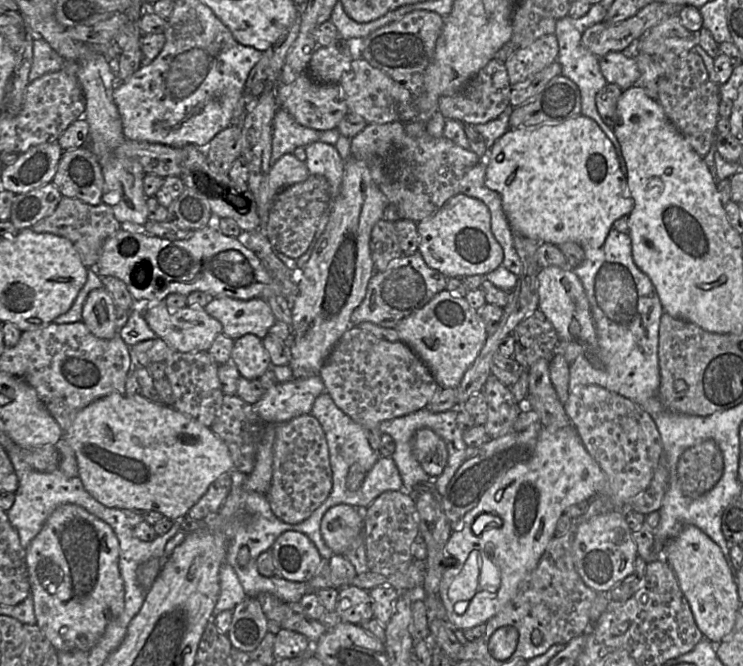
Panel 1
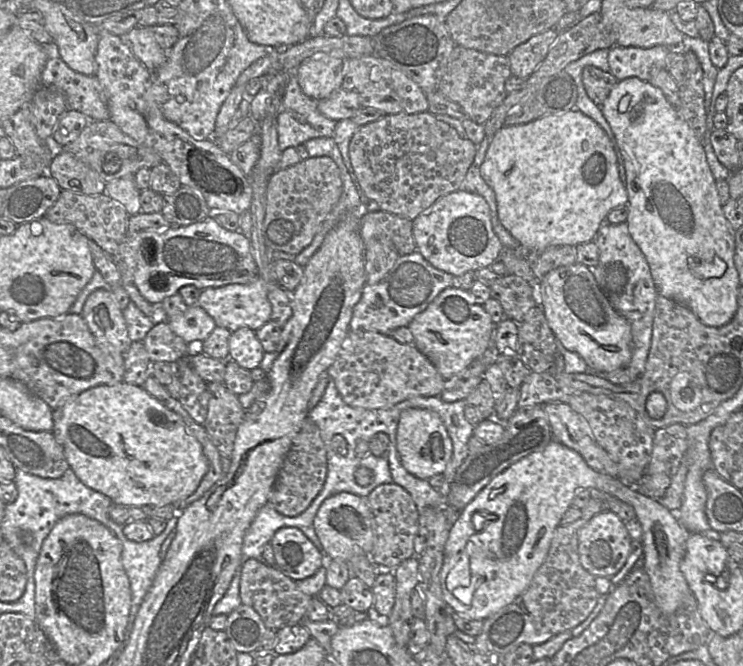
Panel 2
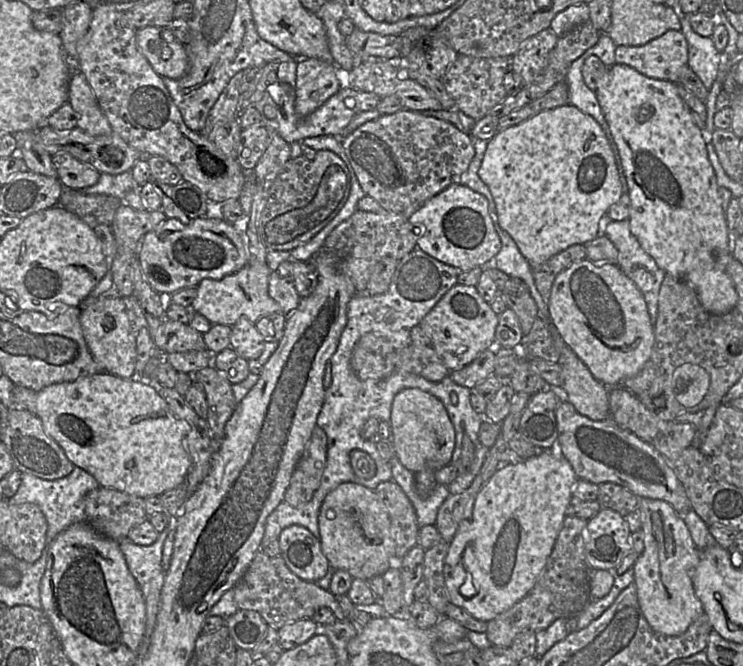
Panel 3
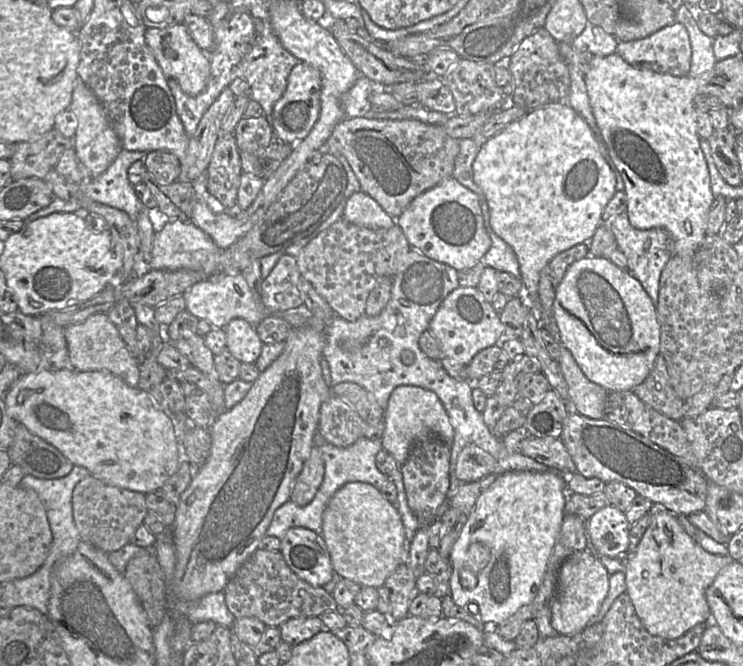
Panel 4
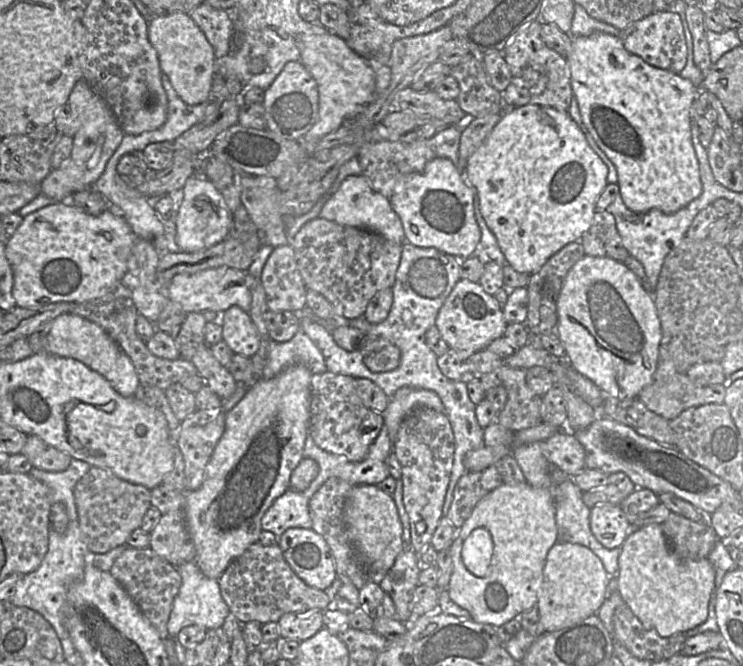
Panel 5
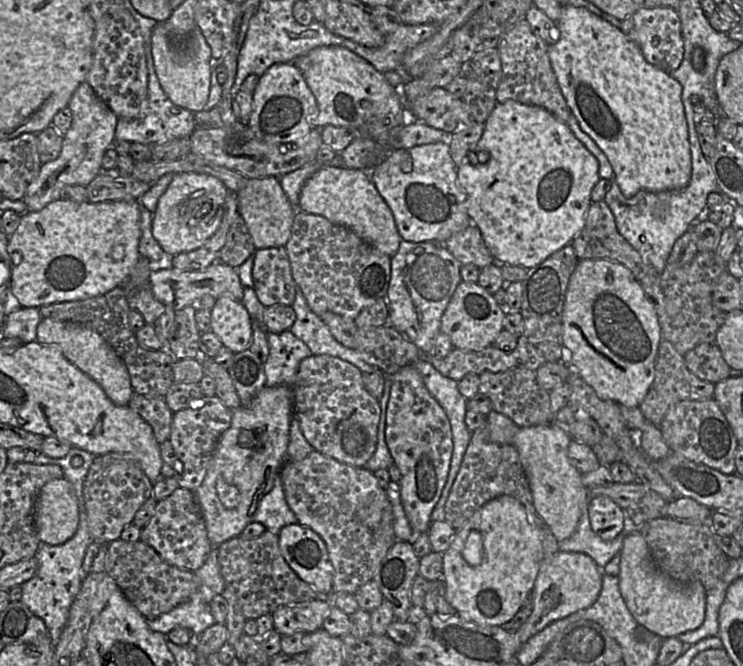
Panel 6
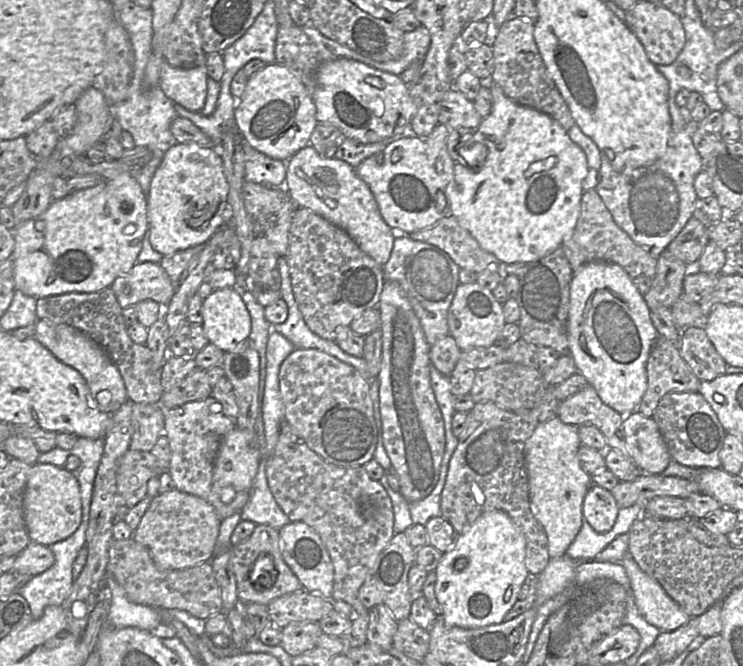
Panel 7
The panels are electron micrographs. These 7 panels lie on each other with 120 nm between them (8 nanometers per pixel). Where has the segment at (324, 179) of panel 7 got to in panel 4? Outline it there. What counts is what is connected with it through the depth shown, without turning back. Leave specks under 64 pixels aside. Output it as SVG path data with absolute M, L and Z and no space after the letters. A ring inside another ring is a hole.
M362 190L347 199L343 219L371 229L388 229L397 224L396 219L386 213L375 199Z

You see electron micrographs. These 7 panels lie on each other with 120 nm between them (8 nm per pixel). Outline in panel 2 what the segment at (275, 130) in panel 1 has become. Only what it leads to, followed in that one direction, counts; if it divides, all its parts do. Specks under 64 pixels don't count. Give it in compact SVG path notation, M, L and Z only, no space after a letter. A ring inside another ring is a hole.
M280 72L265 75L265 85L250 101L250 116L260 123L267 112L275 94L280 94L281 104L277 114L278 145L283 152L289 147L297 147L314 138L333 137L337 122L325 117L318 110L318 101L307 97L298 85L295 72Z

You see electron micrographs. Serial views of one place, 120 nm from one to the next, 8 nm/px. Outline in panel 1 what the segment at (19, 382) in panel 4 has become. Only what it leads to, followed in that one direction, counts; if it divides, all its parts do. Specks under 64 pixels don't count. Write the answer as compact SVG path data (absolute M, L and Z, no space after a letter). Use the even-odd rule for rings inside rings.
M111 393L95 400L77 413L72 425L64 432L63 437L65 437L68 444L75 452L79 470L78 477L81 479L85 490L101 504L121 510L153 510L160 512L165 518L172 521L185 517L189 509L206 493L212 482L223 473L230 473L235 469L227 445L210 429L210 427L186 416L173 408L173 406L167 406L163 403L155 403L154 401L148 400L140 393L132 396Z

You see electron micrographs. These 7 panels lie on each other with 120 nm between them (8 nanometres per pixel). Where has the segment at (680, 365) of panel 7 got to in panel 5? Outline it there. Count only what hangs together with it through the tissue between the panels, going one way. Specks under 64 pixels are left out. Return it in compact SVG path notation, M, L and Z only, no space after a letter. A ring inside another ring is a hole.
M660 344L656 371L650 383L639 393L638 399L652 412L668 421L675 419L684 410L706 404L724 404L725 384L699 386L686 374L679 373L668 350Z

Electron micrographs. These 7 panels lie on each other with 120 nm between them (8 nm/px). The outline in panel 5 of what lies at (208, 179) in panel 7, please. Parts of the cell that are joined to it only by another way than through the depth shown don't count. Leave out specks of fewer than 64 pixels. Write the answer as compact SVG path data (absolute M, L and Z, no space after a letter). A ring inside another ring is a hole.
M192 176L182 190L183 200L175 213L174 248L181 252L194 253L211 248L227 239L234 223L232 213L213 183L204 177Z

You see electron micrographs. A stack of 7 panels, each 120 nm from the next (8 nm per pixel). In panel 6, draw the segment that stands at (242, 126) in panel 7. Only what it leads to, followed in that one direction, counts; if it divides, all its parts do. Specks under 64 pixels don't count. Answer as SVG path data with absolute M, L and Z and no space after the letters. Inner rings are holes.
M276 63L270 66L260 77L252 95L253 110L247 126L252 129L256 137L266 143L291 145L296 141L304 141L313 127L311 121L318 114L315 96L309 89L300 69L293 63Z

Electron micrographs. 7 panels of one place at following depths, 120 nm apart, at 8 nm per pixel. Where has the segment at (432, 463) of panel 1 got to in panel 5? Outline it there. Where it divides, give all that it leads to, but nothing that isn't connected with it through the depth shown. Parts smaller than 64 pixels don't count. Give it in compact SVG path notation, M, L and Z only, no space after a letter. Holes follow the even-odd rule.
M403 387L390 397L388 405L382 414L384 420L383 426L388 430L388 435L392 441L392 449L393 441L402 421L412 411L423 407L446 414L444 405L433 391Z

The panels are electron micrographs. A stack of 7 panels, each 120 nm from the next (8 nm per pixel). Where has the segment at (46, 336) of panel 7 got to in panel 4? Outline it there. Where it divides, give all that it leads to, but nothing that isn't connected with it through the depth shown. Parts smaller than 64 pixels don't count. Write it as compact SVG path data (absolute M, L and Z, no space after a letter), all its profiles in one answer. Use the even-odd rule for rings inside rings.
M96 313L84 322L65 327L69 357L78 371L108 371L130 387L137 387L140 378L140 364L130 353L126 343L106 313Z

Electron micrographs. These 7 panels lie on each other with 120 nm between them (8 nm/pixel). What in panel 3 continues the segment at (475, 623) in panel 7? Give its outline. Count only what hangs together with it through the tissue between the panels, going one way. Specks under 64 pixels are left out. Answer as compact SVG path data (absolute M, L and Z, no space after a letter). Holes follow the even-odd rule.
M550 450L497 470L479 491L471 517L460 522L449 543L443 573L450 602L488 622L526 596L553 550L577 481L569 461L564 456L554 457Z

